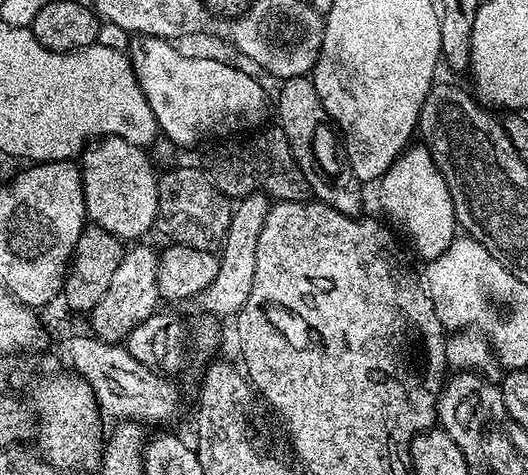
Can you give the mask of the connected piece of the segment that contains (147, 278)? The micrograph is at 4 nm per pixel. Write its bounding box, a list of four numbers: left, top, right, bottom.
[90,243,161,342]

